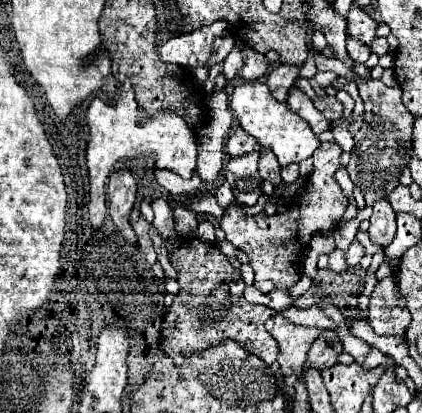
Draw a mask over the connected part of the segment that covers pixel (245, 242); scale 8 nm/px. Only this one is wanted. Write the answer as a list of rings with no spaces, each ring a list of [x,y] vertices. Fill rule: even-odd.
[[[322,142],[314,152],[314,170],[306,180],[304,194],[296,196],[290,204],[290,212],[266,216],[264,212],[256,216],[246,216],[236,204],[224,210],[220,220],[220,228],[226,232],[228,242],[232,242],[238,250],[246,252],[250,258],[250,266],[254,268],[256,280],[254,286],[260,292],[270,292],[278,286],[294,286],[300,280],[300,256],[298,244],[306,246],[310,238],[318,232],[334,230],[340,224],[342,214],[348,208],[348,198],[344,196],[340,184],[334,174],[340,168],[342,148],[336,142]]]

